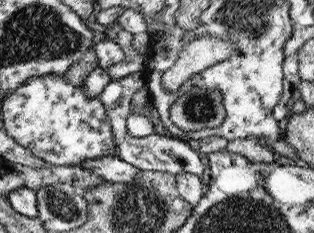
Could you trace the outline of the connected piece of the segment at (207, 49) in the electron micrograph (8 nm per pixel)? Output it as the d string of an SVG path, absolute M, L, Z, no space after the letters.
M203 34L185 44L174 64L161 74L161 86L166 92L176 92L193 75L226 60L235 51L237 42L231 38L216 38Z

